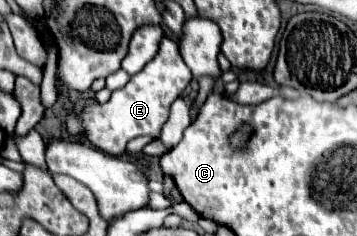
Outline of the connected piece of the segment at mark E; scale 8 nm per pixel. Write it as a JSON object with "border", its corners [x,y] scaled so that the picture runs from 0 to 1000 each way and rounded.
{"border":[[[454,157],[437,242],[381,318],[364,326],[353,369],[314,394],[303,436],[263,436],[246,445],[230,487],[196,487],[185,504],[185,538],[202,572],[241,572],[246,597],[275,623],[291,648],[308,648],[319,665],[347,657],[347,623],[364,589],[392,572],[443,581],[459,513],[471,504],[482,428],[521,377],[538,318],[521,267],[504,242],[499,182],[482,157]]]}

